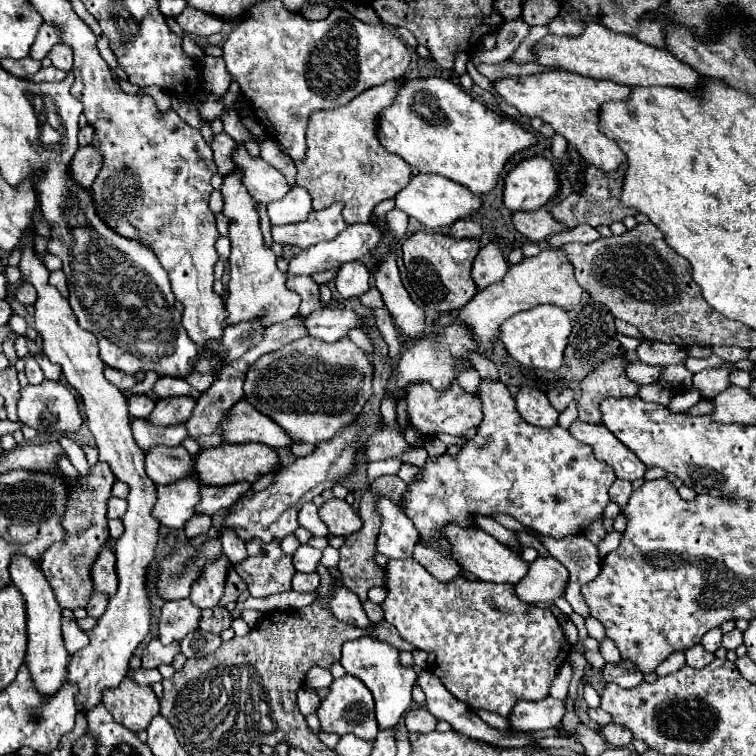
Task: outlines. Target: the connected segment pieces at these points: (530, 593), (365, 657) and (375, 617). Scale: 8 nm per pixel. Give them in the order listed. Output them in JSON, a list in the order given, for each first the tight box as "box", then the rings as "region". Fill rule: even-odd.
[{"box":[516,557,570,603],"region":[[[538,557],[528,565],[528,575],[520,579],[516,585],[516,595],[524,603],[554,603],[558,597],[566,593],[570,573],[568,569],[554,557]]]},{"box":[340,637,416,729],"region":[[[360,637],[360,639],[344,643],[340,663],[346,669],[346,673],[358,677],[372,691],[374,701],[376,701],[376,719],[378,719],[380,729],[394,727],[412,705],[412,687],[416,683],[416,671],[412,667],[400,665],[398,649],[392,649],[388,643],[380,643],[370,637]]]},{"box":[362,599,384,623],"region":[[[366,599],[366,601],[362,603],[362,607],[364,607],[364,611],[366,611],[366,615],[368,615],[368,619],[370,619],[372,623],[378,623],[378,621],[382,621],[384,613],[382,613],[380,605],[376,605],[376,603],[372,603],[370,599]]]}]

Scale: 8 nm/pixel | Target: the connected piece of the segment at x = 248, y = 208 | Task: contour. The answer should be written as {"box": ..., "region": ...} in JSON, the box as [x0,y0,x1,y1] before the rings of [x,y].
{"box":[220,167,300,325],"region":[[[238,167],[224,177],[220,191],[224,197],[222,215],[226,219],[230,219],[228,239],[232,245],[230,281],[228,281],[228,299],[226,299],[226,311],[228,311],[226,323],[234,325],[234,323],[240,323],[244,319],[262,317],[264,325],[272,325],[272,323],[290,319],[292,315],[298,313],[300,295],[286,289],[286,285],[284,285],[286,273],[278,271],[276,255],[272,253],[272,249],[264,247],[258,207],[256,207],[256,201],[252,199],[252,195],[246,191]]]}

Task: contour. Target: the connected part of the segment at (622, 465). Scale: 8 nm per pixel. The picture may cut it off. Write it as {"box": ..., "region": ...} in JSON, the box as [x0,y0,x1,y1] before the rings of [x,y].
{"box":[568,419,646,481],"region":[[[576,419],[568,431],[580,443],[590,445],[594,449],[594,455],[600,461],[606,461],[608,465],[612,465],[618,479],[634,481],[644,477],[646,473],[644,463],[626,445],[622,445],[612,435],[612,431],[608,431],[604,425],[592,425],[592,423],[584,423]]]}

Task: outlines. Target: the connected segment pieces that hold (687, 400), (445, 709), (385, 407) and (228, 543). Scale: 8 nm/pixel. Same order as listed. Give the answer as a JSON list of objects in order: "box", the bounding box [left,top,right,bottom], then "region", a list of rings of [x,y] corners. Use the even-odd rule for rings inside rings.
[{"box":[668,387,702,411],"region":[[[688,387],[688,389],[680,391],[680,393],[676,393],[674,399],[668,403],[668,407],[672,411],[688,411],[690,407],[698,405],[700,401],[702,401],[702,391],[696,389],[696,387]]]},{"box":[418,669,532,747],"region":[[[424,669],[422,673],[418,673],[418,685],[422,687],[422,691],[426,693],[426,705],[428,705],[428,711],[436,717],[436,719],[444,719],[452,725],[454,731],[466,735],[466,737],[472,737],[472,739],[484,739],[492,745],[498,745],[498,747],[524,747],[524,745],[532,745],[532,739],[526,737],[526,735],[508,735],[508,731],[498,731],[498,729],[492,729],[488,723],[484,723],[478,715],[474,715],[464,703],[460,703],[454,695],[448,693],[448,689],[440,683],[438,677],[432,675],[432,671]]]},{"box":[360,395,428,467],"region":[[[384,395],[380,405],[380,413],[382,420],[386,421],[386,427],[382,431],[376,431],[368,439],[360,453],[366,461],[400,457],[404,463],[424,467],[424,463],[428,461],[428,451],[424,447],[416,447],[416,445],[406,443],[404,435],[398,431],[396,405],[398,405],[396,401],[388,399],[388,395]]]},{"box":[220,531,246,563],"region":[[[224,531],[224,535],[220,535],[220,543],[222,543],[222,551],[224,555],[230,559],[230,563],[238,563],[246,559],[246,545],[238,535],[232,535],[232,531]]]}]

